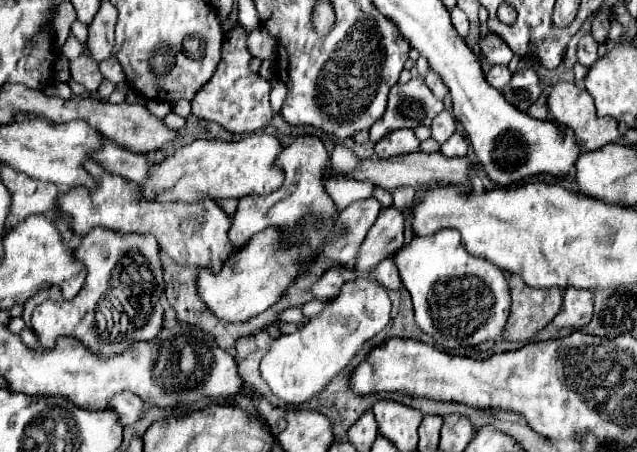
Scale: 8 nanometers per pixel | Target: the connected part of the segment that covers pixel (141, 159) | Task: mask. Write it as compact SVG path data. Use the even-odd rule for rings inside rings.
M105 143L105 147L95 157L107 171L121 175L137 185L141 185L149 175L149 159L147 155L137 155L133 151L125 151L125 147L117 147L115 143Z

